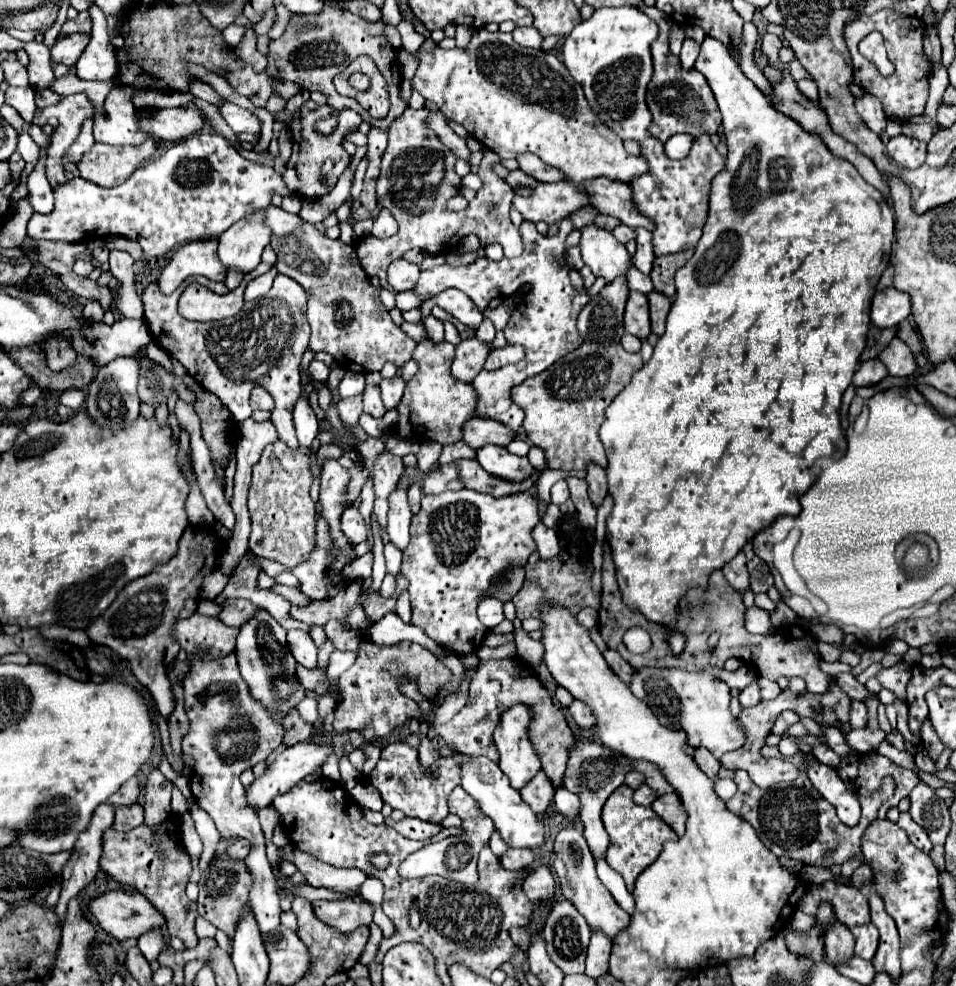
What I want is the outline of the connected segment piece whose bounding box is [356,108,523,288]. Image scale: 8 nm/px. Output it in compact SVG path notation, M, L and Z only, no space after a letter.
M407 108L399 118L395 118L395 122L389 128L389 146L383 154L383 162L381 162L381 176L377 182L377 198L379 204L389 208L391 214L395 216L397 224L399 224L399 232L393 238L380 240L373 235L362 238L357 242L356 252L363 270L367 272L369 278L377 276L381 286L387 286L387 268L393 260L401 258L405 252L419 248L423 252L429 254L439 254L439 252L451 252L459 246L461 238L465 238L467 234L477 234L481 244L501 244L505 250L507 258L515 258L523 252L523 242L521 242L521 234L519 230L513 226L511 218L509 218L509 208L511 208L511 200L513 200L513 190L511 186L501 180L493 171L493 166L499 164L501 158L492 150L485 149L484 157L480 163L480 177L483 181L483 187L478 191L474 200L469 204L467 210L463 212L449 212L447 210L447 200L451 196L455 196L461 189L461 178L453 172L455 170L455 154L439 140L439 136L431 130L429 126L429 110L421 108L421 110L413 110Z

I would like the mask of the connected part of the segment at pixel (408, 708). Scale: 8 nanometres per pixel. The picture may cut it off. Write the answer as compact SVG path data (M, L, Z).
M363 640L359 646L357 662L339 676L343 698L335 710L333 728L335 732L357 730L366 740L381 739L415 716L419 720L423 719L423 712L416 702L399 692L399 679L417 682L421 694L433 700L433 696L451 677L451 671L433 653L417 643L401 642L392 646L380 646Z

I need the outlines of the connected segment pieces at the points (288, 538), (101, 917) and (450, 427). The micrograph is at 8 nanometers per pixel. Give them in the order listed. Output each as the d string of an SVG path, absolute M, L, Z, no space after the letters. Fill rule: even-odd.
M277 440L263 450L259 462L253 466L253 478L249 484L249 550L287 568L299 566L315 550L315 504L309 496L309 486L313 482L311 454L313 450L307 446L293 450L283 440Z
M109 890L109 892L103 892L103 894L89 900L89 912L95 916L99 926L117 940L139 938L153 928L163 928L165 926L163 914L159 914L159 910L155 910L155 906L143 894L139 894L137 890L129 890L129 892L127 890Z
M423 340L417 344L419 346L419 372L413 376L413 380L405 386L405 394L401 398L399 404L399 422L397 422L397 436L405 438L405 440L437 440L439 444L455 444L463 438L461 428L467 420L477 416L477 394L473 384L469 382L461 382L455 380L451 376L451 362L455 358L455 346L449 342L431 342L431 340Z

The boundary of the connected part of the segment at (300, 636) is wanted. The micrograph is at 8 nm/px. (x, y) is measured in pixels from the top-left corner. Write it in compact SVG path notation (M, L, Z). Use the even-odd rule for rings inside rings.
M289 630L287 632L287 646L299 664L303 664L305 668L317 666L317 646L307 632Z

